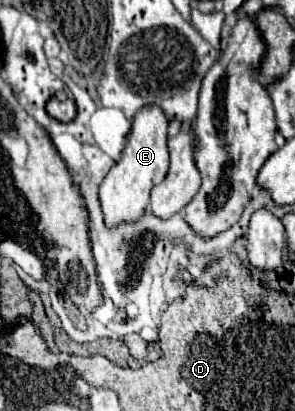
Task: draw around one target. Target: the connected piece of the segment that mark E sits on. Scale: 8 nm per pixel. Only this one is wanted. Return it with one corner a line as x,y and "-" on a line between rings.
147,104
135,114
123,156
109,170
99,188
99,200
103,206
107,226
117,226
123,220
137,220
139,214
149,206
151,188
165,178
169,168
167,130
169,130
169,118
157,104

